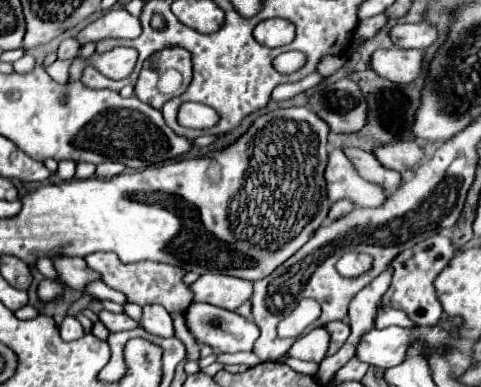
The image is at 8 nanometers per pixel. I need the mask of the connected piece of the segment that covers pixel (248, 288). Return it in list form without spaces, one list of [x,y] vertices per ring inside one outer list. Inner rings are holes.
[[[206,273],[190,285],[190,291],[198,303],[210,303],[234,311],[252,297],[252,283],[220,273]]]

